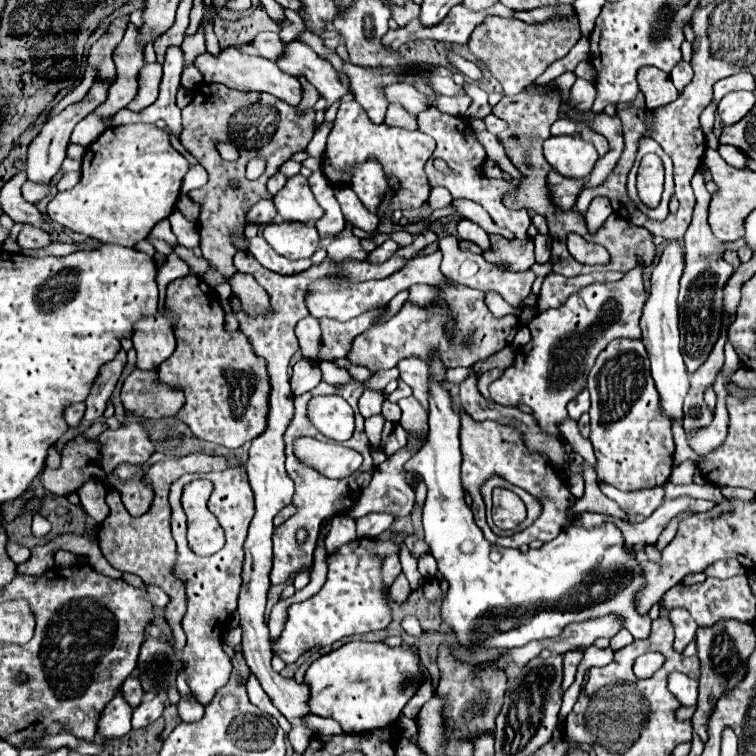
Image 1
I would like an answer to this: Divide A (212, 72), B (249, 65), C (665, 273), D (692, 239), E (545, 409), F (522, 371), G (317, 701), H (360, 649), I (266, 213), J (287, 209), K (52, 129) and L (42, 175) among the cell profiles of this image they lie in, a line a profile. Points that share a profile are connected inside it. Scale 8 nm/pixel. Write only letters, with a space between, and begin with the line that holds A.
A B
C
D
E F
G H
I
J
K L

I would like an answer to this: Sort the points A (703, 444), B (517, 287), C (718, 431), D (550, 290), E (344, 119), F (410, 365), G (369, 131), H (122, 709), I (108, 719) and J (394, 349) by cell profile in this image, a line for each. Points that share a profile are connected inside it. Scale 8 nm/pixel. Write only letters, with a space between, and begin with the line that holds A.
A C
B
D
E G
F
H I
J

